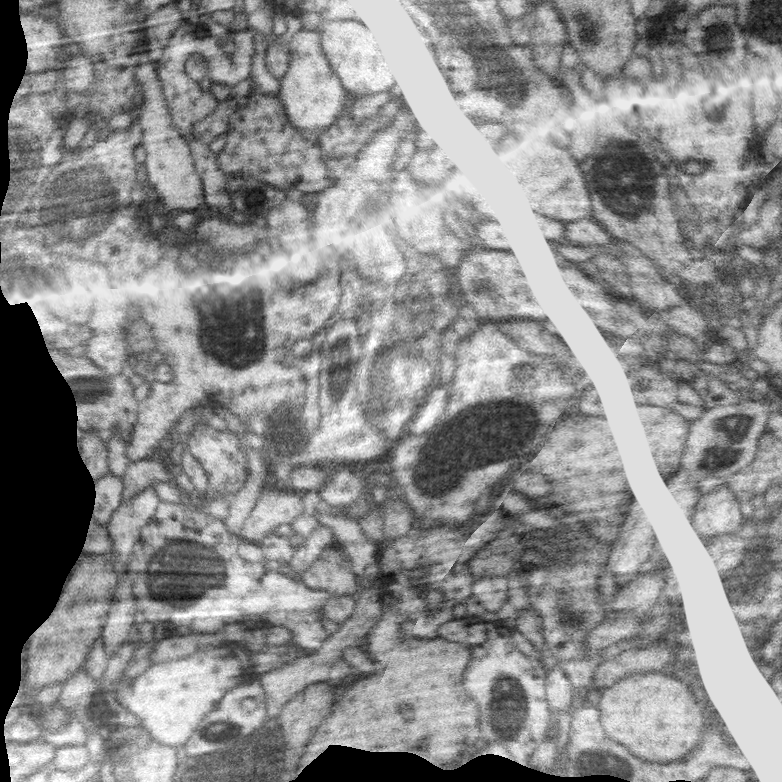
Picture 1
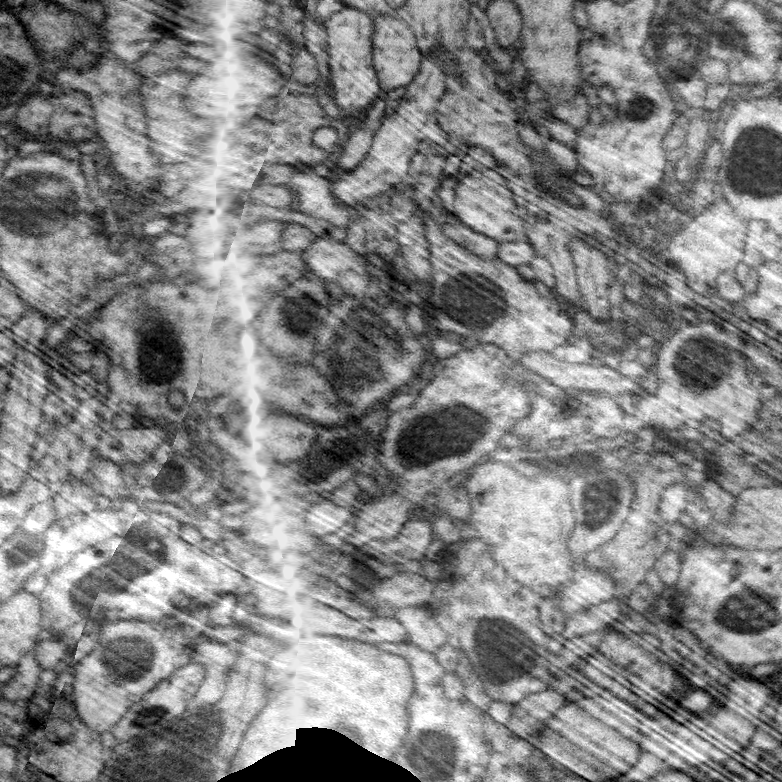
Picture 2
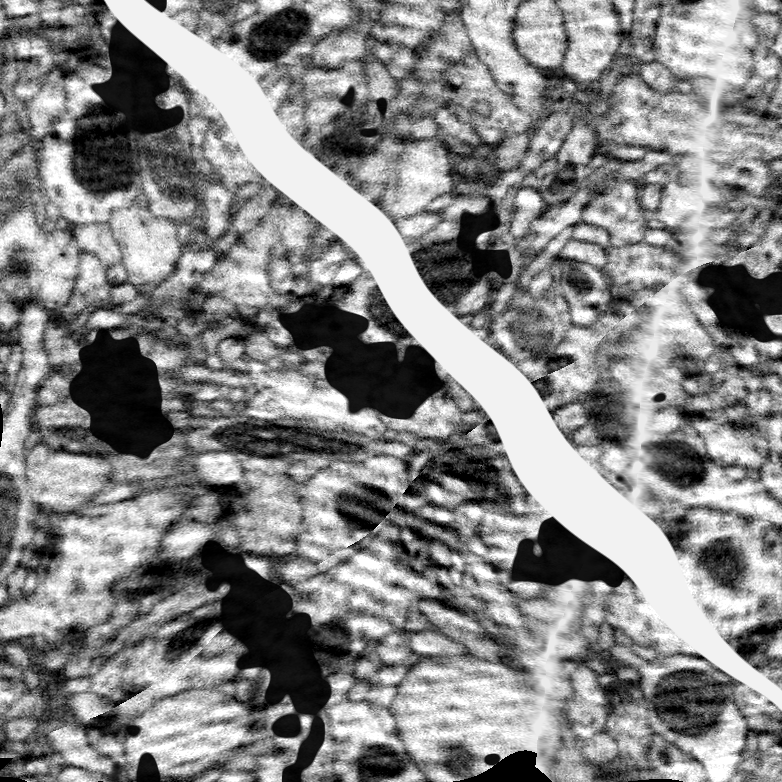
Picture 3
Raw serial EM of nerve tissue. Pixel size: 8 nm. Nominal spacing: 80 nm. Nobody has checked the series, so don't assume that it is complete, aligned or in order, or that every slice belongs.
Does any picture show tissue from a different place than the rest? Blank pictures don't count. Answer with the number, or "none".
none

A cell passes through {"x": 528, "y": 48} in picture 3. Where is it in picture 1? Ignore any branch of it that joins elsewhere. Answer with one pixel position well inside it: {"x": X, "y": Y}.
{"x": 359, "y": 59}

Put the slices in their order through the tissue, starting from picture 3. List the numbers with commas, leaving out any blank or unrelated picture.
3, 2, 1

